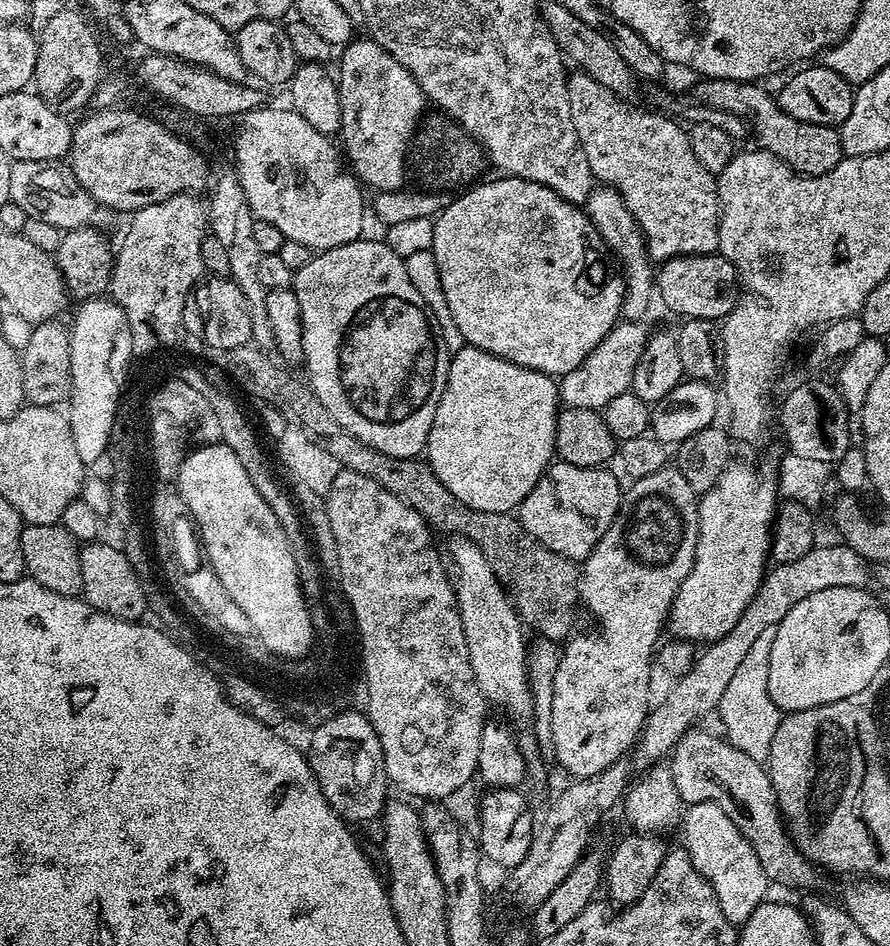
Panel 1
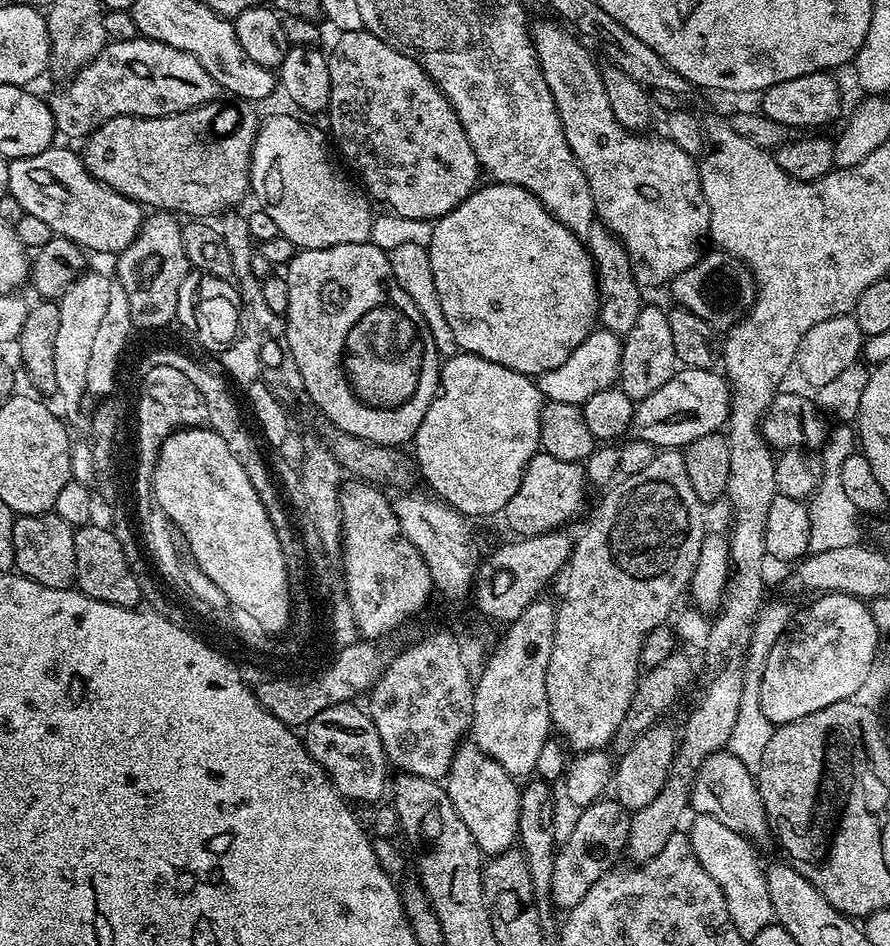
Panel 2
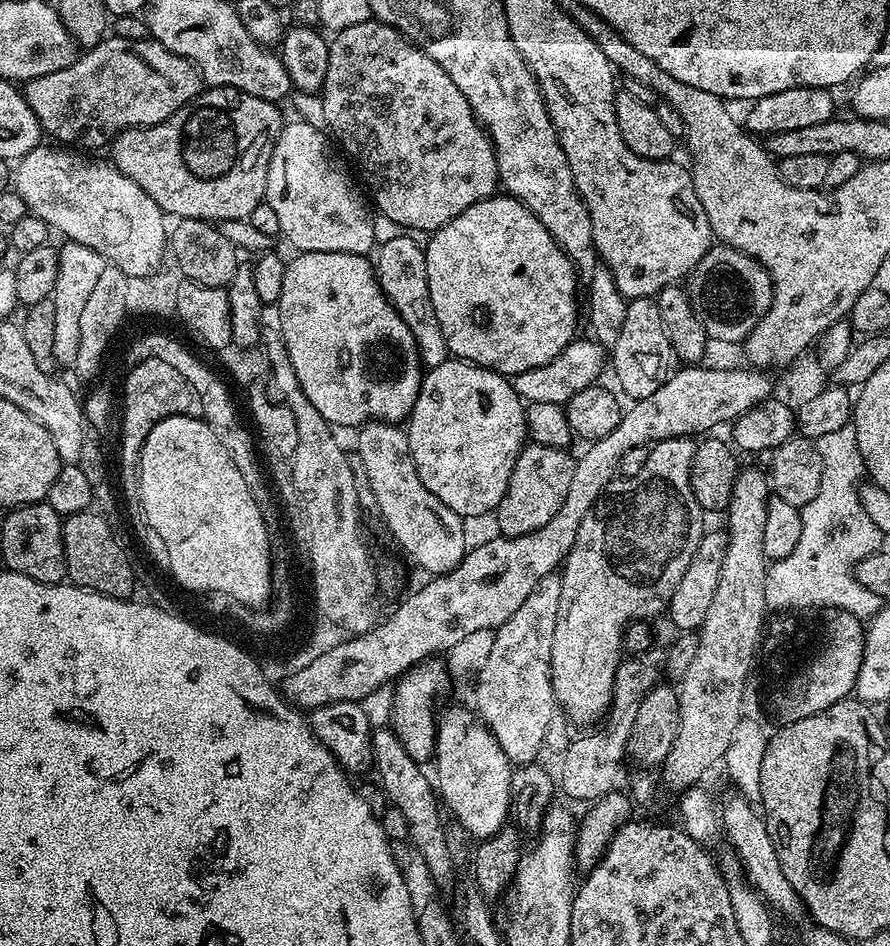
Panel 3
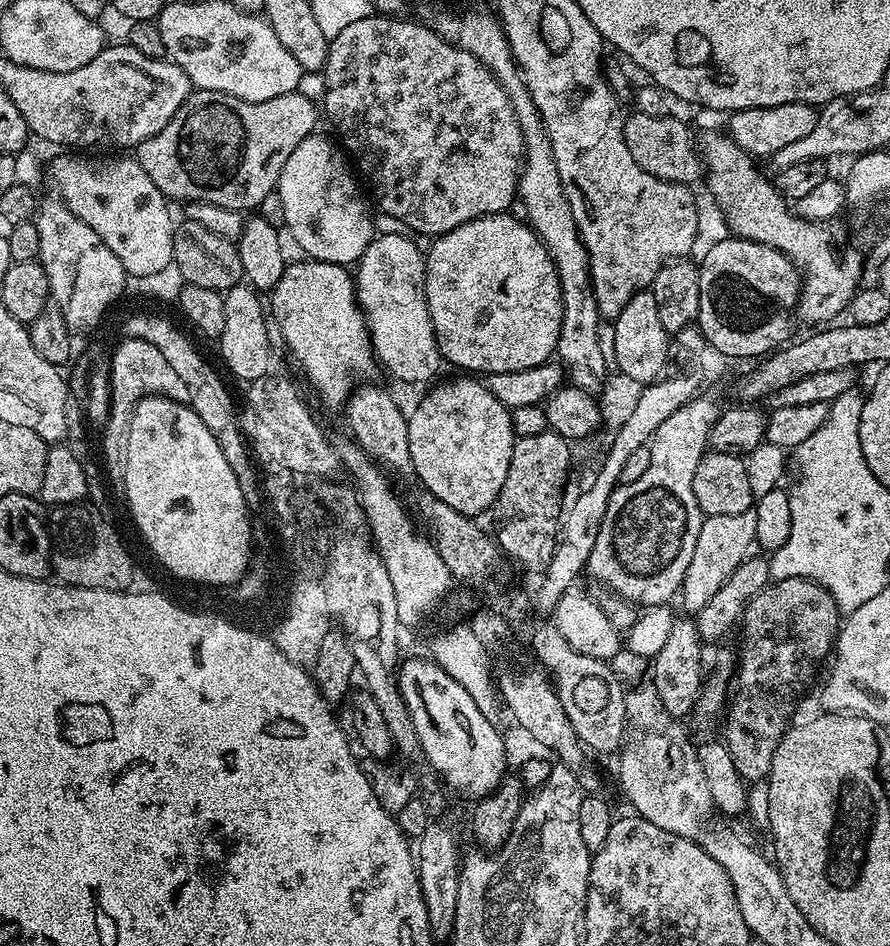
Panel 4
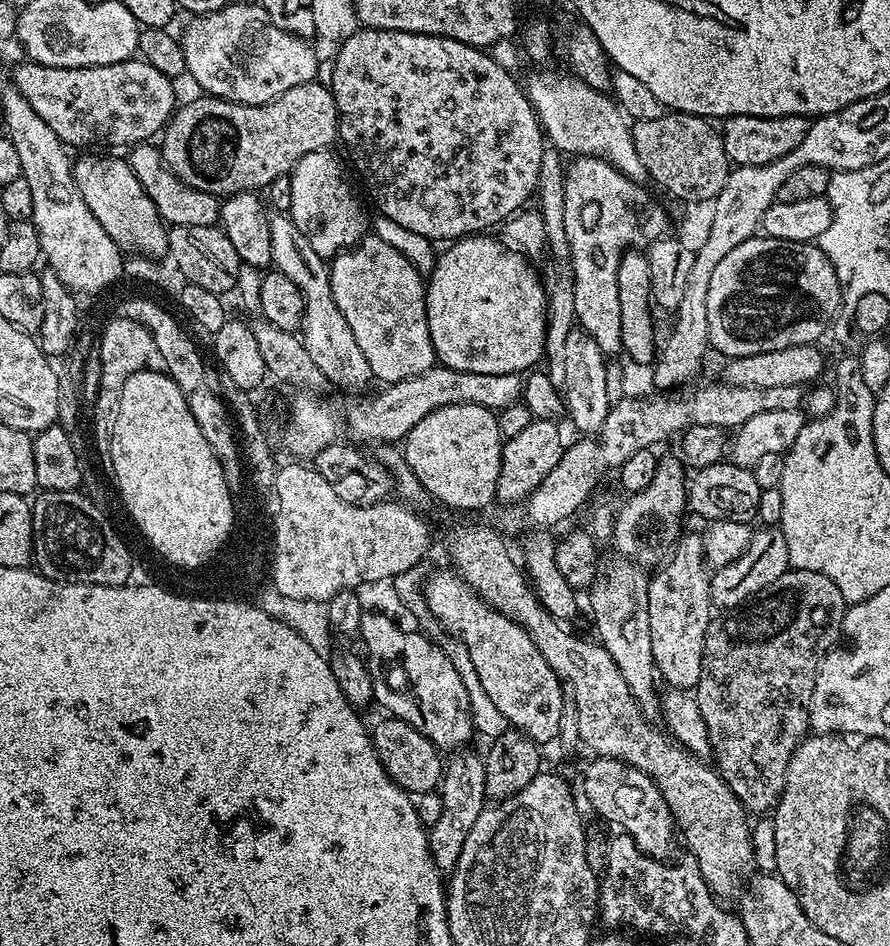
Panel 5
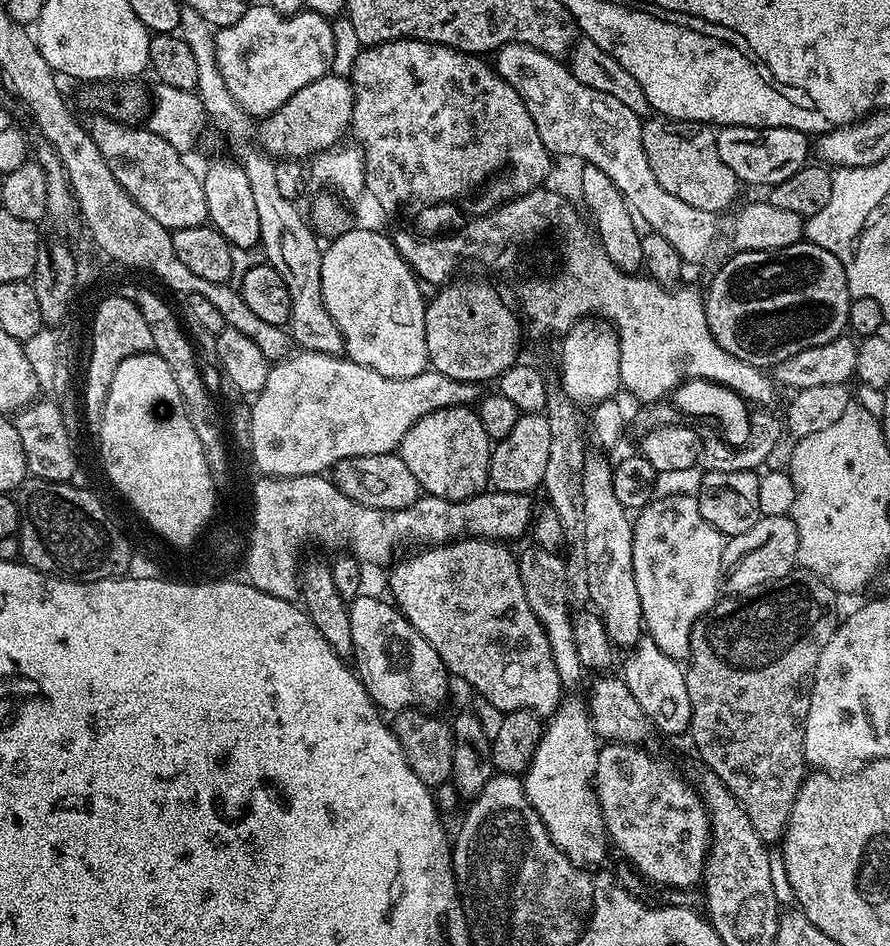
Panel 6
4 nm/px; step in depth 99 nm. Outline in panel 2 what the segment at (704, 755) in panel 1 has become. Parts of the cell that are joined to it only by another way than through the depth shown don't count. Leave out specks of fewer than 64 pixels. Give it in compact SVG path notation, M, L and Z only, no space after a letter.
M721 750L704 758L697 768L692 785L693 809L700 814L713 816L728 824L730 830L744 836L753 845L761 846L770 840L768 815L764 809L764 799L760 796L760 786L753 769L748 768L735 754Z

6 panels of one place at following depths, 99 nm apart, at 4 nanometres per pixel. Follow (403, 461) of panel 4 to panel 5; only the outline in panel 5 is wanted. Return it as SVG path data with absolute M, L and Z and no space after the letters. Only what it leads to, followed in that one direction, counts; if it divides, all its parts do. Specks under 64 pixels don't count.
M287 214L269 215L268 225L270 226L270 250L272 251L272 264L275 271L286 274L286 278L290 278L290 282L294 282L294 286L300 292L301 298L304 299L304 310L300 313L300 327L298 335L304 344L307 353L310 354L318 369L326 376L332 386L337 388L345 388L348 392L356 392L352 394L360 394L368 383L373 383L374 377L370 370L370 362L366 362L366 354L362 354L358 342L354 338L354 334L350 334L350 326L346 326L346 318L342 318L342 310L338 310L338 306L332 300L332 287L330 286L330 268L326 263L325 257L318 254L318 250L314 250L314 246L310 246L310 242L306 242L306 238L302 234L302 230L298 230L298 226L294 226L291 216Z

